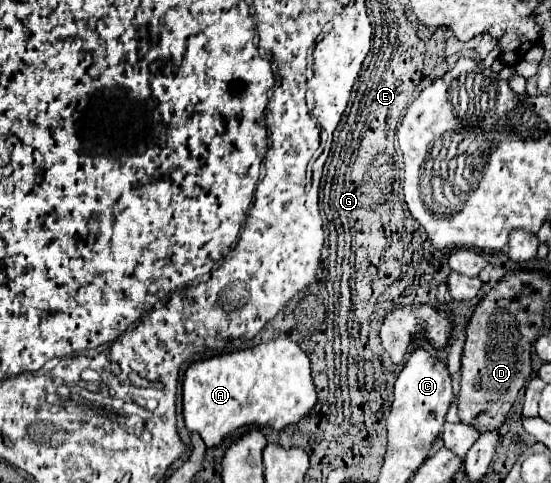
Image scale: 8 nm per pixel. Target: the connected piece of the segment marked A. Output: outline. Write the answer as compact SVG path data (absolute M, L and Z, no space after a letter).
M275 338L271 342L259 344L249 350L231 352L203 362L195 362L187 368L183 380L185 426L191 432L201 434L207 448L217 448L229 434L233 434L243 426L261 426L261 428L273 428L281 432L287 426L305 420L315 408L315 404L317 404L317 388L311 376L311 362L295 342L283 338Z

